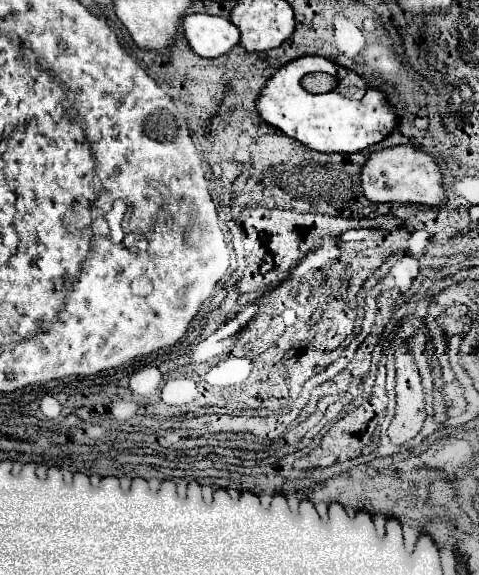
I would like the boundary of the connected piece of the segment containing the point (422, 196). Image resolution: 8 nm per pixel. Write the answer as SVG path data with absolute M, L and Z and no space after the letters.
M395 146L373 152L361 170L361 186L363 194L371 202L411 202L427 206L447 204L443 170L439 162L431 154L415 146Z

